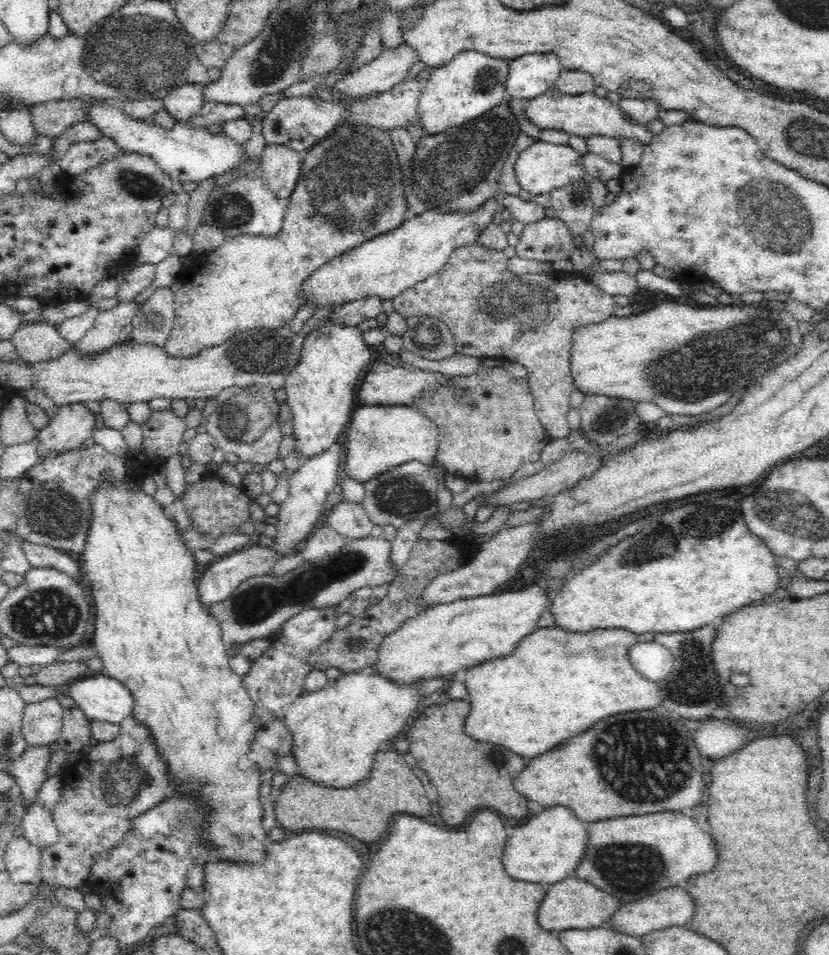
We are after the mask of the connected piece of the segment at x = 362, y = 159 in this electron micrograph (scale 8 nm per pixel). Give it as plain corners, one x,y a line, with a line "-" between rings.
345,121
312,149
304,151
298,181
285,206
281,232
277,236
234,235
212,252
195,254
187,269
178,273
171,285
176,316
163,346
166,354
188,358
205,348
224,344
238,331
286,327
304,305
302,283
317,268
376,236
398,228
411,213
409,204
406,204
407,171
398,161
393,142
390,132
384,129

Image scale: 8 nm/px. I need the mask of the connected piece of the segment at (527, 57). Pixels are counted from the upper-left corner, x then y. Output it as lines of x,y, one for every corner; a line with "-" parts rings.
552,52
546,54
532,53
525,54
511,60
510,72
505,80
506,93
509,98
530,98
541,96
548,92
557,83
559,74
564,70
557,54

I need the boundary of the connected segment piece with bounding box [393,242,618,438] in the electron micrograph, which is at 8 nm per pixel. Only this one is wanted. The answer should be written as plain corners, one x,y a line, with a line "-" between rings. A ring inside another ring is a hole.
478,242
456,248
438,272
427,276
393,299
393,308
407,319
421,318
424,315
440,319
453,334
456,352
460,355
493,358
503,362
517,361
522,364
522,368
526,368
529,373
529,387
536,416
551,438
562,438
568,436
571,430
566,415
571,407
570,396
577,389
570,368
573,330
612,318
618,304
614,302
614,296
606,294
579,273
577,276
574,273
569,273
568,276
562,274
562,292
558,292
558,298
555,298
550,287
553,280
558,280
559,272
553,270
544,276
517,275
509,271
508,259
504,251
484,247

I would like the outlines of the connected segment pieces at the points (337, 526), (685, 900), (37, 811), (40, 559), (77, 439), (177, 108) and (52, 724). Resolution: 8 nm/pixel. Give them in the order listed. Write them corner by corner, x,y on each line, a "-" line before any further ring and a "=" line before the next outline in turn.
344,500
333,506
332,511
327,513
327,518
330,528
350,541
368,536
374,526
361,503
=
666,888
666,890
653,892
638,902
622,904
622,908
610,918
610,924
605,926
612,926
615,931
627,935
641,937
658,929
682,927
692,916
694,916
694,902
692,902
690,894
684,890
678,890
678,888
=
39,800
24,805
20,826
23,837
41,849
57,841
59,830
52,818
51,812
46,810
=
26,540
20,541
20,548
24,551
31,568
54,567
63,571
70,578
78,578
80,572
74,558
66,552
53,549
44,544
34,544
=
76,402
58,408
56,414
38,430
39,454
56,452
59,455
78,449
93,435
101,420
86,403
=
193,82
174,87
172,92
163,98
164,107
178,123
184,123
192,116
199,114
205,104
204,85
=
57,696
28,703
22,716
21,731
30,746
46,746
60,738
64,709

